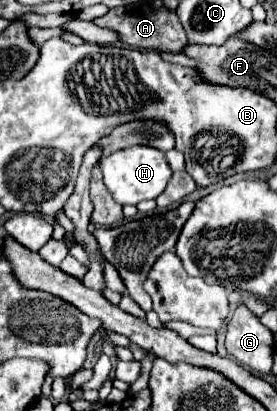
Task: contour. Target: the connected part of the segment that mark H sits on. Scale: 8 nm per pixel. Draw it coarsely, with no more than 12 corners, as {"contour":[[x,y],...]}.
{"contour":[[134,145],[102,157],[120,205],[156,199],[172,169],[164,153]]}

